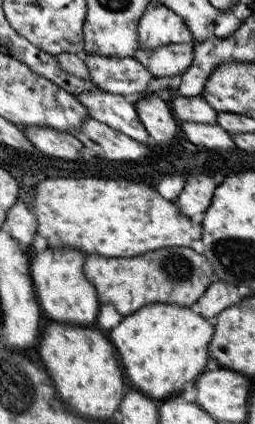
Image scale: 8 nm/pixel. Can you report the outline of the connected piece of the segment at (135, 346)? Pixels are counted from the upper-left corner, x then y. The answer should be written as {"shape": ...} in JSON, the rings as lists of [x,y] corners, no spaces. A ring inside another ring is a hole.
{"shape":[[[164,303],[164,304],[146,304],[142,308],[138,308],[138,312],[134,312],[134,316],[126,316],[118,322],[118,328],[112,328],[108,338],[116,348],[118,360],[122,364],[124,376],[126,380],[140,392],[146,392],[147,397],[162,402],[158,398],[168,398],[174,392],[182,390],[182,384],[192,380],[194,376],[198,376],[206,364],[206,346],[210,342],[212,336],[212,326],[202,320],[202,316],[194,314],[190,308],[182,308],[177,304]]]}

